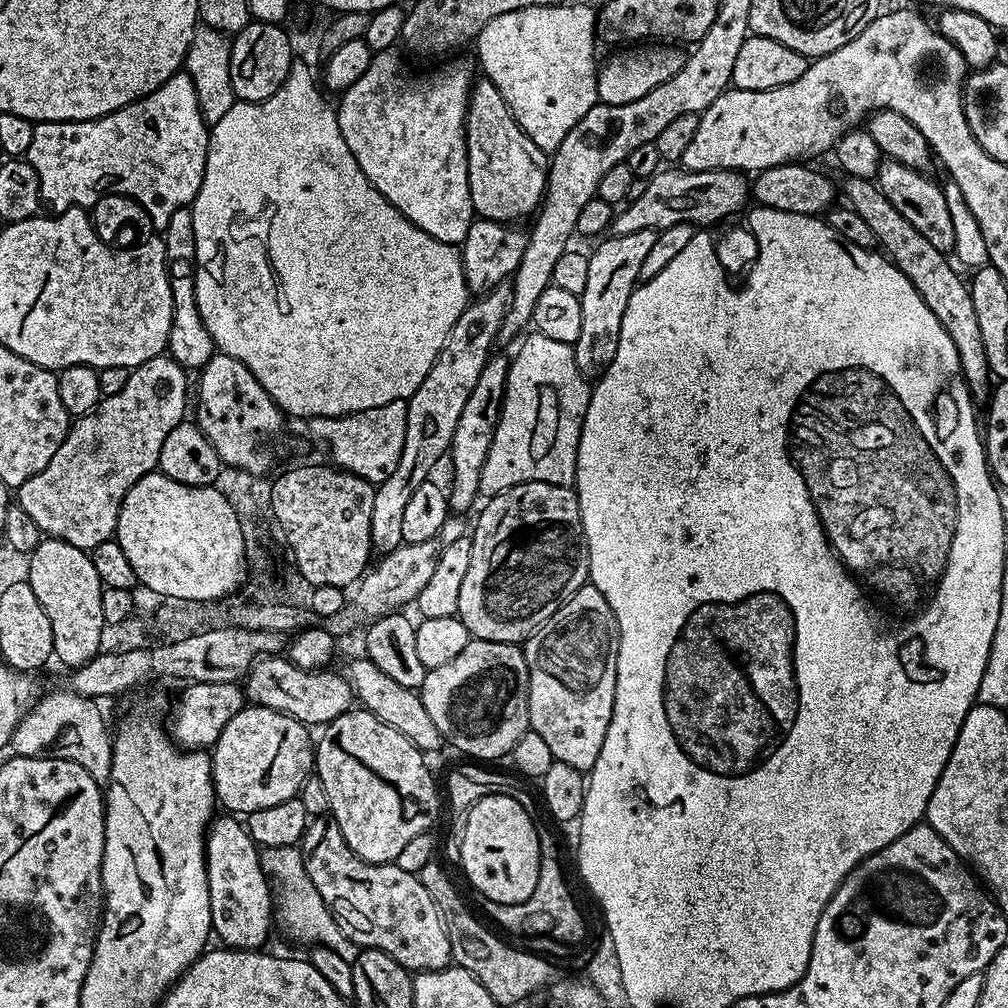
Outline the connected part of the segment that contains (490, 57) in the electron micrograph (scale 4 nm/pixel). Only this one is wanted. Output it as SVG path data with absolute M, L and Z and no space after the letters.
M538 2L533 8L519 8L486 22L486 26L477 34L474 41L476 56L480 59L481 66L484 67L483 75L490 82L494 82L494 86L498 86L498 94L502 94L502 98L506 98L506 106L514 114L520 129L546 154L555 152L556 147L562 142L562 138L566 138L566 134L570 134L570 130L574 130L574 126L578 126L582 117L598 102L596 98L596 73L598 71L598 59L596 60L596 44L598 45L597 15L597 9L595 7L592 9L588 4L544 4L544 2Z

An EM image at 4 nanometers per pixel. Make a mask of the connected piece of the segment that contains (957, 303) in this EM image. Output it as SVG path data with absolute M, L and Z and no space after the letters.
M848 176L845 181L844 196L848 199L845 201L858 214L862 214L863 220L870 225L870 230L874 230L874 238L883 255L887 256L898 270L902 270L902 274L906 274L914 290L918 290L922 302L926 302L926 306L934 310L934 316L938 318L938 322L942 322L946 334L954 338L954 350L958 350L960 369L973 401L987 401L990 396L990 373L986 362L986 346L982 346L982 329L978 327L972 290L965 277L963 280L952 269L953 261L945 253L938 251L908 219L902 218L902 214L894 210L894 205L873 181L857 176Z

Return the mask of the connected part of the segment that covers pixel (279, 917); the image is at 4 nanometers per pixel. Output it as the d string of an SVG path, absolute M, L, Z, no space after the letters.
M299 847L264 848L260 853L260 865L269 881L274 882L274 920L278 928L288 936L297 932L301 942L307 946L323 946L347 960L356 959L362 950L360 945L346 938L334 922L330 910L322 902L322 894L318 894L314 882L310 882L306 874Z

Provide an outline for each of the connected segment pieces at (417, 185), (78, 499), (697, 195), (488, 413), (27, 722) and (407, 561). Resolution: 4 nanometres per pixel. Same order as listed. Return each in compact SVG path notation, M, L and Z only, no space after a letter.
M399 51L377 52L372 57L366 74L354 82L338 100L336 117L346 138L346 146L354 154L362 174L414 226L426 230L438 242L463 245L470 230L474 213L468 181L468 155L464 137L464 121L468 119L468 97L474 87L474 75L464 64L444 64L429 76L415 76L404 65Z
M165 354L156 356L150 362L131 369L124 385L113 396L105 395L96 411L73 419L68 436L58 446L54 458L46 462L46 470L34 474L18 489L18 502L38 522L41 533L53 540L65 540L70 546L85 550L96 548L102 542L113 539L118 526L118 514L130 486L138 482L147 472L157 471L162 442L166 434L174 430L185 419L184 407L190 404L189 373L177 360Z
M707 168L701 172L667 172L661 170L648 180L646 190L638 198L627 201L613 215L611 235L634 234L647 228L669 228L675 224L708 226L720 220L749 201L749 179L740 172L726 168Z
M493 354L488 357L486 366L474 386L474 391L470 393L470 398L466 398L466 406L462 409L462 414L458 418L458 426L454 429L454 438L450 449L450 460L452 456L452 488L447 489L448 507L453 513L467 513L467 508L471 506L480 496L480 479L482 478L482 466L486 466L486 454L490 454L490 446L494 442L494 430L500 421L500 412L504 408L504 395L508 385L508 365L509 357Z
M48 692L39 697L20 719L12 735L11 751L17 756L53 756L59 760L78 762L97 784L107 785L112 761L110 724L104 721L97 701L77 692Z
M430 540L421 544L401 546L390 553L381 555L380 561L377 564L375 561L360 577L354 588L356 593L353 596L351 593L350 598L345 599L342 610L326 617L322 627L331 636L343 638L351 632L358 631L359 633L367 629L368 625L373 624L378 618L403 609L405 607L403 604L411 605L416 595L422 590L422 586L426 586L427 580L433 576L437 555L437 545Z

